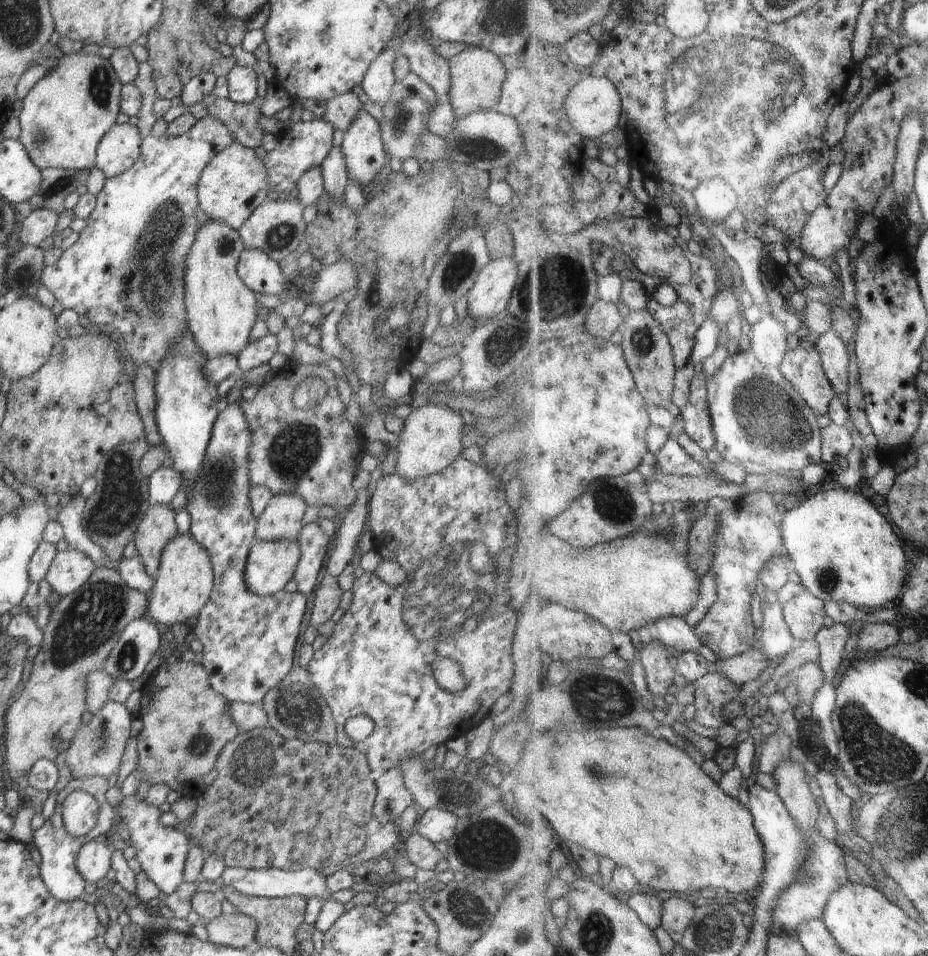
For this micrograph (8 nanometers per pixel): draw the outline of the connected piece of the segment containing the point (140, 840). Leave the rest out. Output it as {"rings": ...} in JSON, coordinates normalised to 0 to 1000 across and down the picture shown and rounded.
{"rings":[[[147,832],[142,835],[134,834],[128,842],[128,853],[131,856],[129,867],[134,870],[137,883],[147,889],[145,899],[151,903],[153,911],[168,925],[172,933],[185,935],[198,922],[197,910],[203,895],[204,877],[188,865],[175,864],[175,849]]]}

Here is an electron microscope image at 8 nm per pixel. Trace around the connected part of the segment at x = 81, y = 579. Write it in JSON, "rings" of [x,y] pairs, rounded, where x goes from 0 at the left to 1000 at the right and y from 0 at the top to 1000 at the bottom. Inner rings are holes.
{"rings":[[[75,573],[63,576],[48,606],[65,624],[82,619],[99,601],[103,593],[91,577]]]}

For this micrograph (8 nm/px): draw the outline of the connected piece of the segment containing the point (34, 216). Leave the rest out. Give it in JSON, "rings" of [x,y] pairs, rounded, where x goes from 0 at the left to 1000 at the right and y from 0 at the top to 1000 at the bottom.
{"rings":[[[52,218],[33,219],[33,222],[26,225],[24,238],[19,243],[19,249],[25,256],[42,258],[45,251],[59,244],[63,224]]]}

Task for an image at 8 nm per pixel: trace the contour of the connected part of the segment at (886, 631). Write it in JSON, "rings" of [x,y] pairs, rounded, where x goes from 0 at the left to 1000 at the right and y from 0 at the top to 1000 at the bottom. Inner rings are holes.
{"rings":[[[961,651],[932,652],[926,663],[925,679],[930,682],[950,682],[970,674],[971,658]]]}

